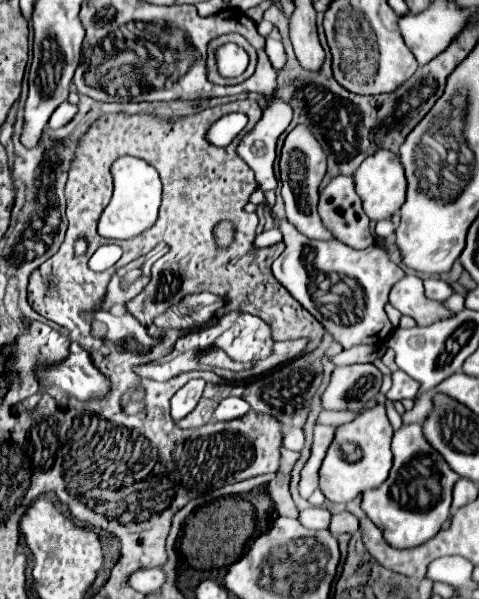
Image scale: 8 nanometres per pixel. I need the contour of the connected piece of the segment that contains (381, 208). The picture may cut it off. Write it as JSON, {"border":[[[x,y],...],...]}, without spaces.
{"border":[[[383,148],[367,156],[361,168],[355,172],[355,190],[359,190],[359,196],[363,200],[363,210],[367,212],[371,220],[377,222],[377,220],[391,218],[403,206],[407,198],[407,178],[405,178],[405,170],[399,156]]]}

